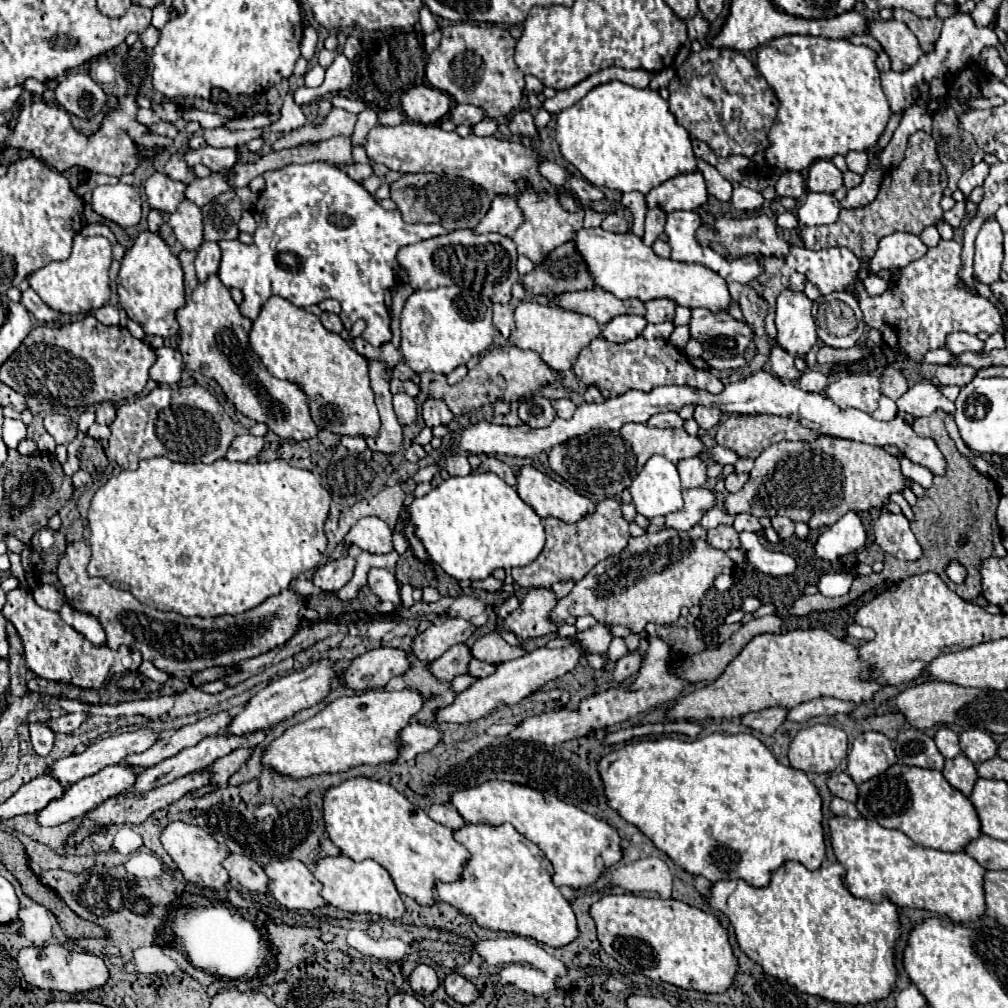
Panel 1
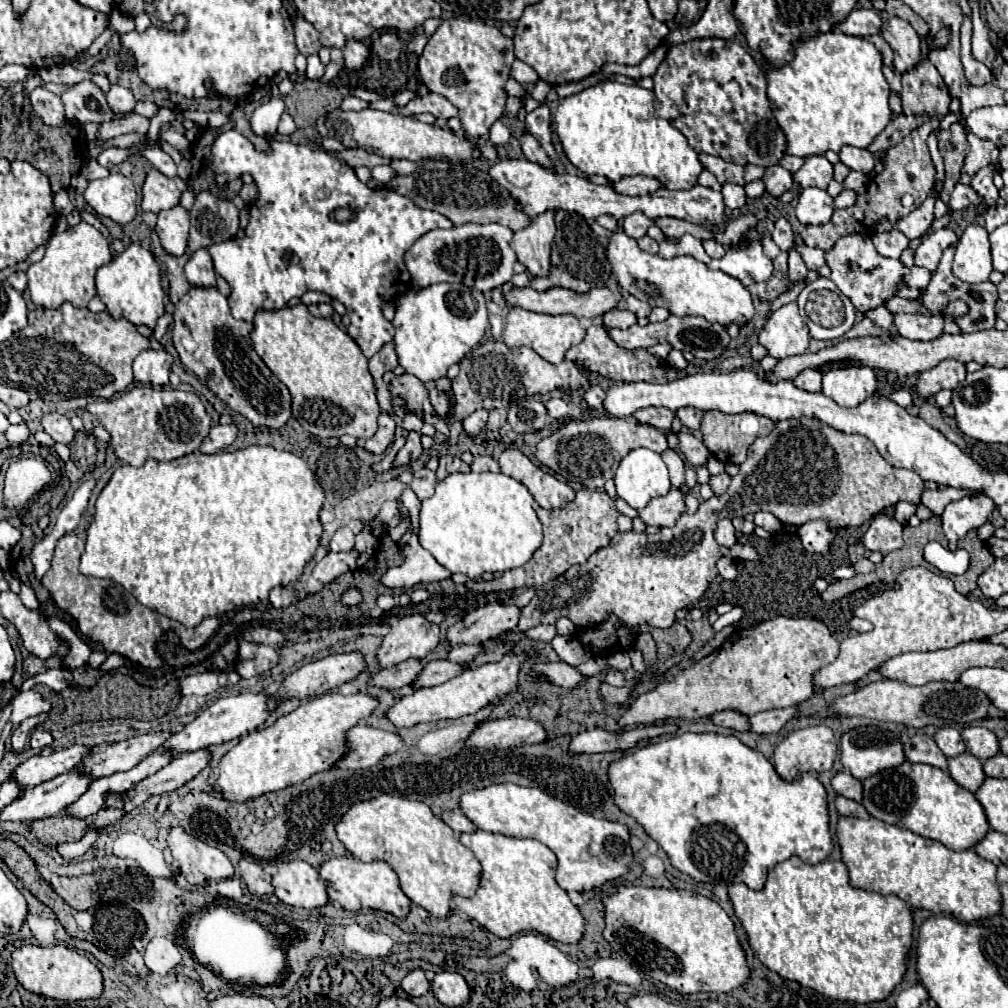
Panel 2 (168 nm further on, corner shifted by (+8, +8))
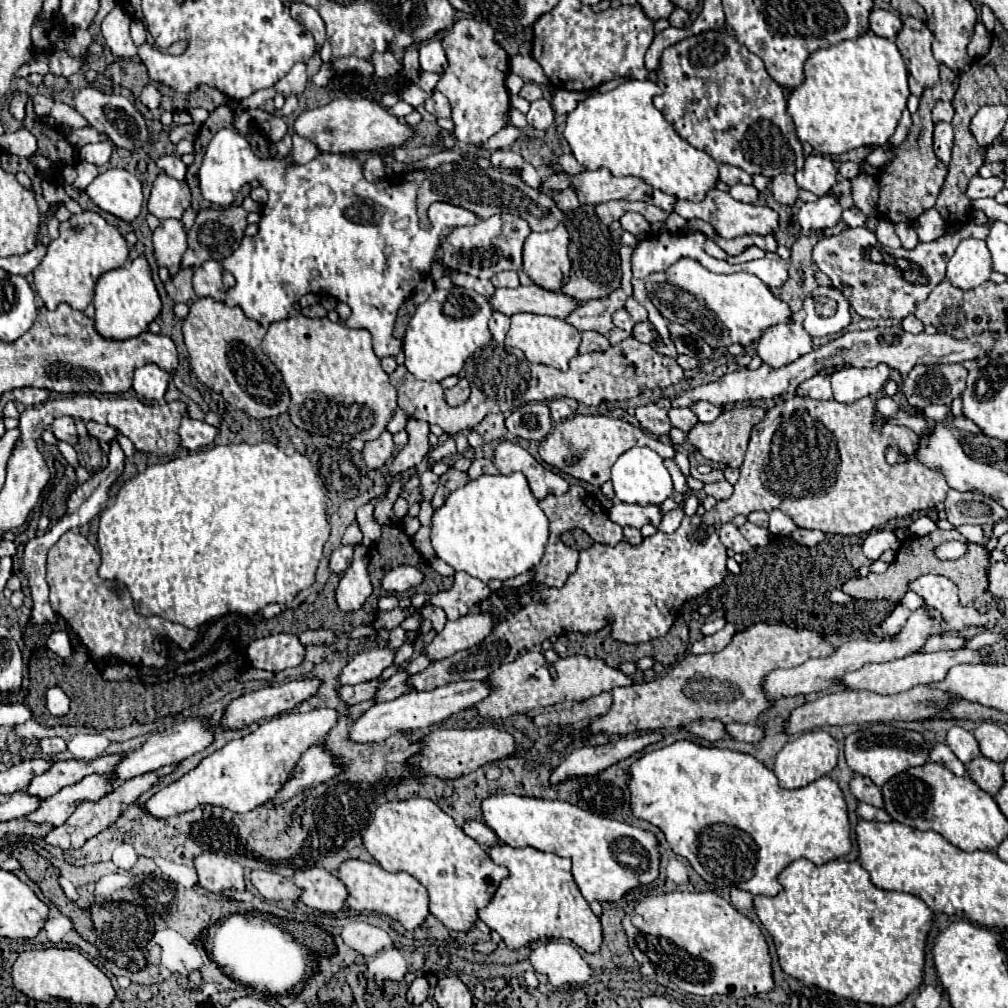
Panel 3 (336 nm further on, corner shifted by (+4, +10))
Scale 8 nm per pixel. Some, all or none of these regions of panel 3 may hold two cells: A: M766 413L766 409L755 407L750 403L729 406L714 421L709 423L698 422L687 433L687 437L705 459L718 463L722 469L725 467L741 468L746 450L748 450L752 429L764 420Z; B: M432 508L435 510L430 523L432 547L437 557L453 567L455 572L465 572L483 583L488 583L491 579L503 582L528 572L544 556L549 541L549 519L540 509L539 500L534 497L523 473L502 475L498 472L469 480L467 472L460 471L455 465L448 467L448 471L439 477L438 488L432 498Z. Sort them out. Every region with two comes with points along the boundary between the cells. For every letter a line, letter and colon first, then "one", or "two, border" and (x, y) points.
A: one
B: two, border (468, 479), (463, 485), (453, 489), (444, 498), (443, 502), (434, 509)

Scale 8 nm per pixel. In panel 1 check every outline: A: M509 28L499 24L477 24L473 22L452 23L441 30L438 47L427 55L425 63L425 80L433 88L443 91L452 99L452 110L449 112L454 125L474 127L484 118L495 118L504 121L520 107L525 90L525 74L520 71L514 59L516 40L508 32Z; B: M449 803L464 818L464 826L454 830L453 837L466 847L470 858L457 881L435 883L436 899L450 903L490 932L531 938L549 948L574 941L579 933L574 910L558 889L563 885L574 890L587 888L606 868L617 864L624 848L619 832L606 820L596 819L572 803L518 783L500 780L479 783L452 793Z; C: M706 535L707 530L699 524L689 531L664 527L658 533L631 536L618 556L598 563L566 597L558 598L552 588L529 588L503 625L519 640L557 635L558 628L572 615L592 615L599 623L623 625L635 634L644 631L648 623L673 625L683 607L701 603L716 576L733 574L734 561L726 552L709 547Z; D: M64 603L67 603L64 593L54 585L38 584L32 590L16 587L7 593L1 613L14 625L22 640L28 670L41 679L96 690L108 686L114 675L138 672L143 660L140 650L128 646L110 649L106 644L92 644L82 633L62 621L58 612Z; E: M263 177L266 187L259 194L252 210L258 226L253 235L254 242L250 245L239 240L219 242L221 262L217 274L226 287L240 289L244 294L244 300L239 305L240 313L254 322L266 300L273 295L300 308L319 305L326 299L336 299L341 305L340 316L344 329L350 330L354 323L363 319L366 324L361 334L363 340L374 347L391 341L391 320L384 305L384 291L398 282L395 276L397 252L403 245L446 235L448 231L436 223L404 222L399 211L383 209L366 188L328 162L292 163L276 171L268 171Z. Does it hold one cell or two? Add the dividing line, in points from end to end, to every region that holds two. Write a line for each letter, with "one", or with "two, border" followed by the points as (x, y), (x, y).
A: two, border (454, 104), (468, 103), (478, 106), (486, 117)
B: two, border (465, 823), (509, 822), (528, 838), (551, 864), (551, 880), (558, 887)
C: two, border (559, 598), (551, 611), (551, 618), (560, 624)
D: two, border (31, 590), (33, 598), (41, 606), (58, 611)
E: one

